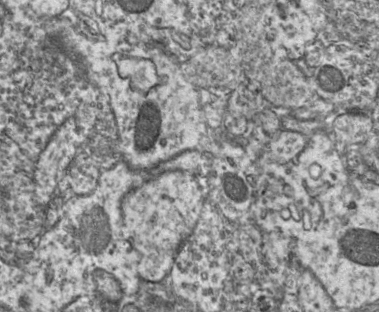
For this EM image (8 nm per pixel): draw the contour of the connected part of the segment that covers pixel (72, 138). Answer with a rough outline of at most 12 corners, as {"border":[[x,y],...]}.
{"border":[[75,116],[54,133],[35,163],[45,209],[80,150]]}

